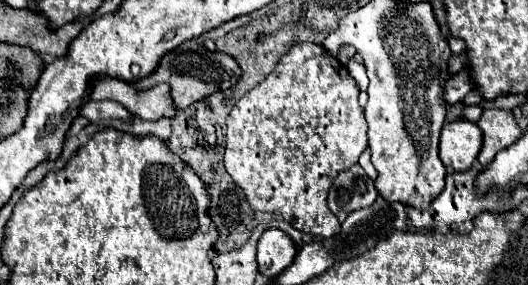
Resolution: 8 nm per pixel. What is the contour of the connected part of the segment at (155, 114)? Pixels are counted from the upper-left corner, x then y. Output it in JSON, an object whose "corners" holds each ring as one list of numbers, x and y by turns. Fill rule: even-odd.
{"corners":[[102,77,102,79,98,79,98,83,92,91,92,99,94,101,100,101,100,99,118,101,126,109,130,109,136,117,148,119,148,121,158,121,158,117,172,119,174,113,178,113,178,109,172,103,172,97,170,97,170,85,166,85,166,83,156,85,148,91,138,91,124,81,118,81,112,77]]}

